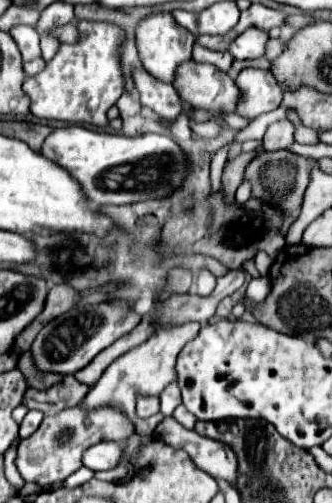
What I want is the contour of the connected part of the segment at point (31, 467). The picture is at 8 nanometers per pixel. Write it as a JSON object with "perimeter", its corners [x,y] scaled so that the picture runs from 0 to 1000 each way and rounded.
{"perimeter":[[[241,807],[199,811],[187,819],[133,821],[120,851],[72,871],[54,887],[48,930],[72,958],[108,958],[120,966],[151,966],[163,958],[199,954],[217,938],[247,926],[247,903],[265,887],[283,887],[307,875],[373,879],[404,863],[404,843],[392,831],[373,831],[361,815],[277,815],[277,823],[241,823]]]}

